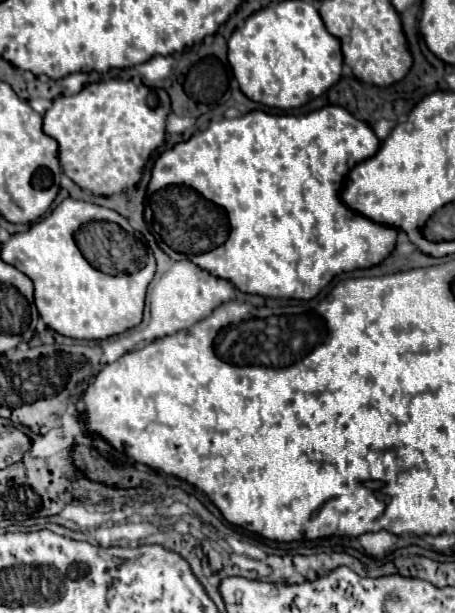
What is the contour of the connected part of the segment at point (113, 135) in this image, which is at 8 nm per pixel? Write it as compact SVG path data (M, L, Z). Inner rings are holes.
M109 80L87 84L73 96L57 96L43 118L43 130L59 142L61 168L79 188L97 196L111 196L139 184L151 152L165 140L165 122L169 114L171 102L165 90L153 90L131 80Z

